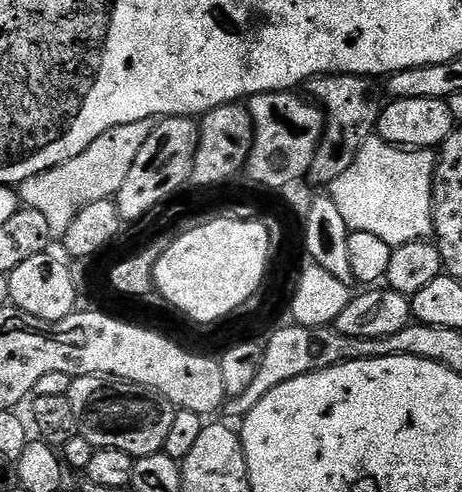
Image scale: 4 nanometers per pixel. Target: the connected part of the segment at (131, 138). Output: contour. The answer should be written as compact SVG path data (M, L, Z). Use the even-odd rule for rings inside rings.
M151 121L135 122L110 128L110 132L102 132L102 136L98 136L98 140L94 140L94 144L86 148L86 152L74 156L74 160L66 160L66 164L55 166L45 174L36 174L19 183L21 203L27 209L42 212L42 216L46 216L46 224L50 224L52 235L63 236L83 206L107 198L115 199L122 188L122 180L126 180L126 172L130 172L138 152L142 152L142 144L150 140L152 127Z

